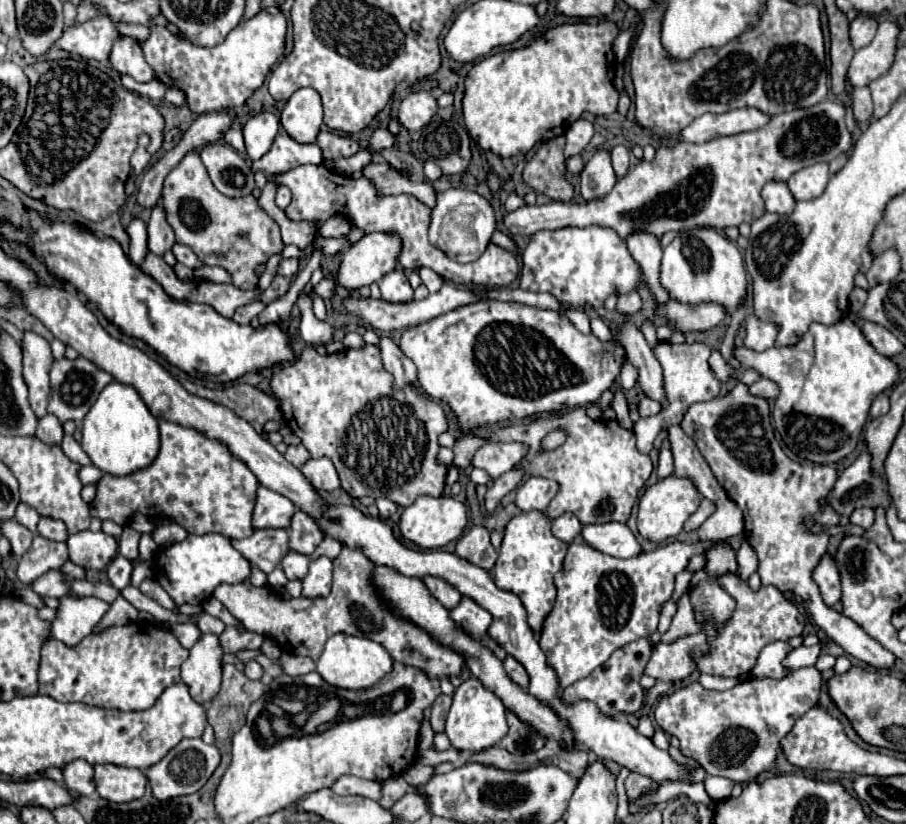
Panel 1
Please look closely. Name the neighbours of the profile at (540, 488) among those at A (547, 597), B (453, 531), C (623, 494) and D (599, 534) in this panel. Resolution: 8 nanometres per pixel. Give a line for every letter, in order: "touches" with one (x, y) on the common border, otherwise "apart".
A: touches (533, 510)
B: apart
C: touches (551, 479)
D: apart

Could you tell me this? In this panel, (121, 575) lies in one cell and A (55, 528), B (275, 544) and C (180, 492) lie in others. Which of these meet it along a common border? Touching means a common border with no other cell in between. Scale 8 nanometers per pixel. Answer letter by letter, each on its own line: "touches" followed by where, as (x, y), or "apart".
A: apart
B: apart
C: apart

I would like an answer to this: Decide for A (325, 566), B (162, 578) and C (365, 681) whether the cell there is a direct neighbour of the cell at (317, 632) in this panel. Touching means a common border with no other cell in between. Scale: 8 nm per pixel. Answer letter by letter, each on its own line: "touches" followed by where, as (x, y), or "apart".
A: touches (330, 589)
B: touches (229, 583)
C: touches (357, 636)

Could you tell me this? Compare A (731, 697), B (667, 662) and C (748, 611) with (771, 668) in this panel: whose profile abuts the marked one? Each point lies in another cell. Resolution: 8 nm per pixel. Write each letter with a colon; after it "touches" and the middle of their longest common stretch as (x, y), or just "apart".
A: touches (769, 677)
B: apart
C: touches (762, 648)

